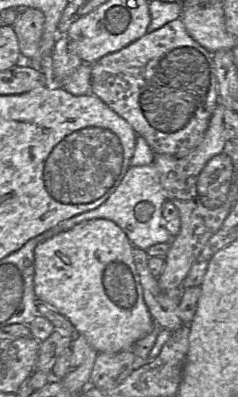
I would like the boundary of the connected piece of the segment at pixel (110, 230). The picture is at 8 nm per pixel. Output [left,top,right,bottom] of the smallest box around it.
[35,218,157,353]

